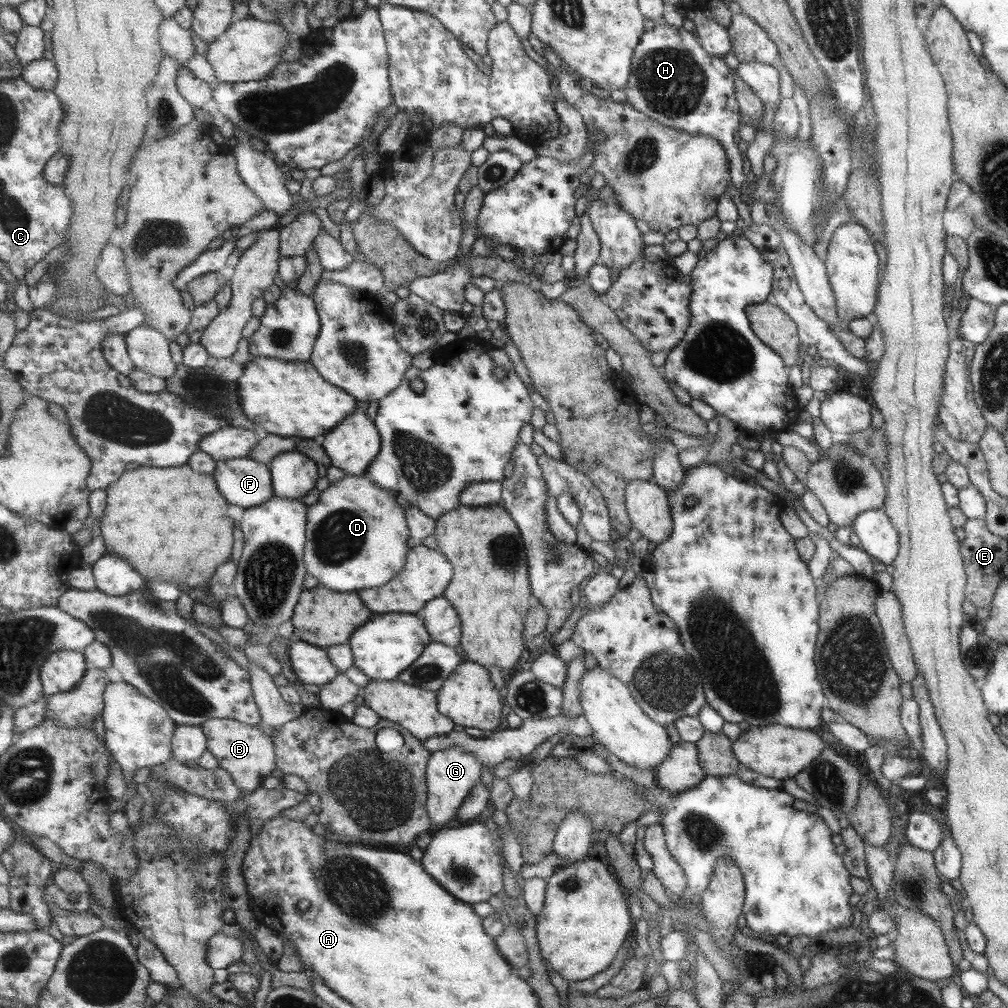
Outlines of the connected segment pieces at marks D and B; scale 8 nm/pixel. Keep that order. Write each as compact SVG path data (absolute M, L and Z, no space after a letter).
M347 475L343 480L337 484L330 485L327 489L319 494L318 501L309 505L308 507L308 539L306 544L305 564L308 566L308 572L316 577L323 586L339 590L339 592L351 592L351 590L363 590L363 588L377 588L387 584L395 574L399 574L406 565L408 559L409 546L407 540L411 536L410 528L408 527L408 517L406 516L406 509L403 508L393 497L393 493L377 485L366 475L353 476Z
M209 719L202 727L208 740L208 750L220 760L220 767L231 773L241 788L241 798L262 788L263 780L278 768L276 744L272 736L267 736L256 725L243 724L233 719Z

